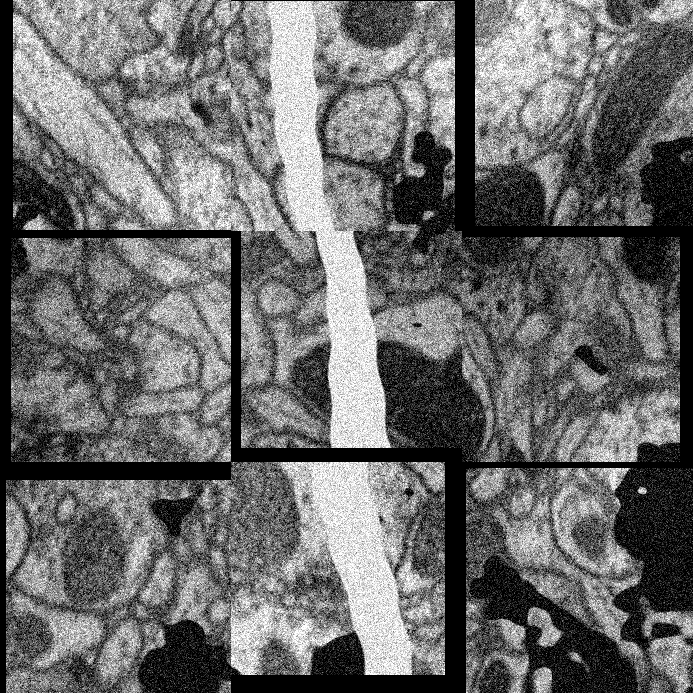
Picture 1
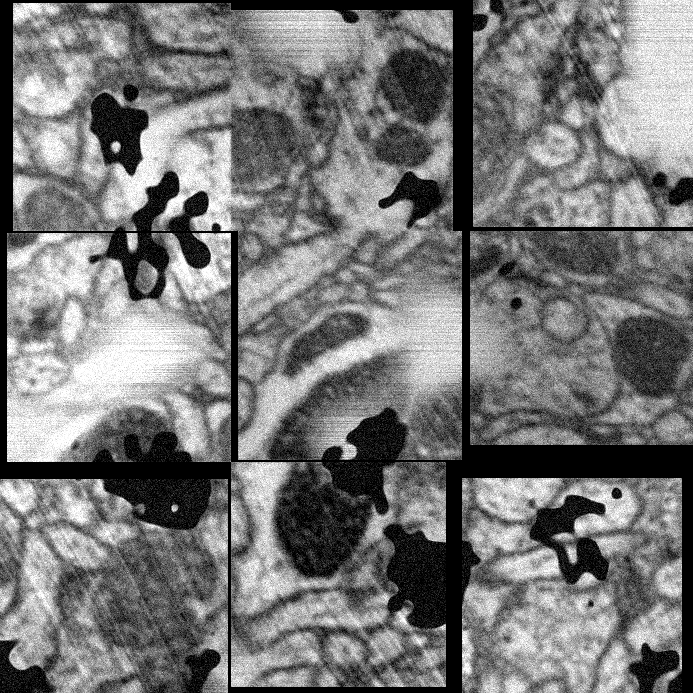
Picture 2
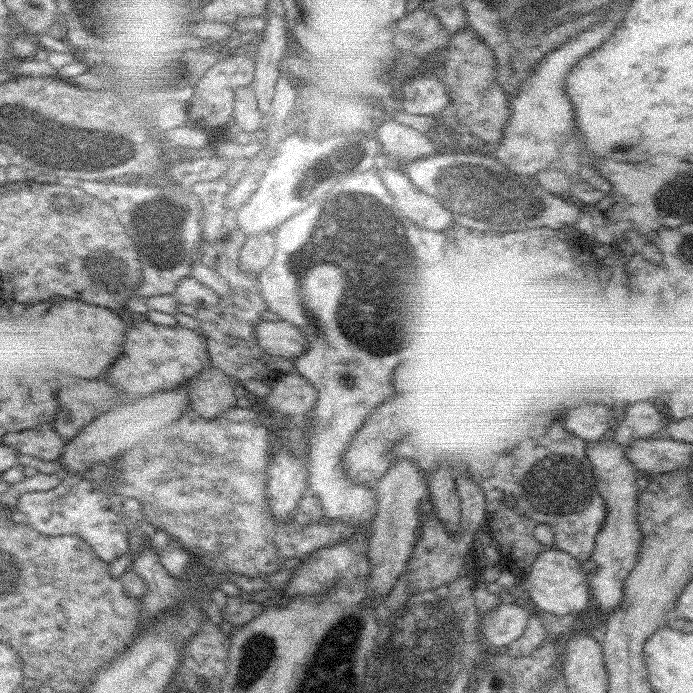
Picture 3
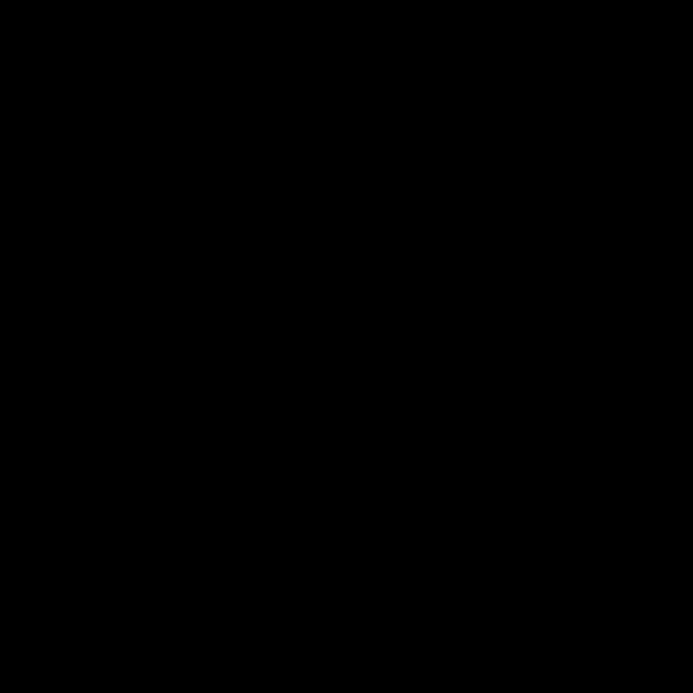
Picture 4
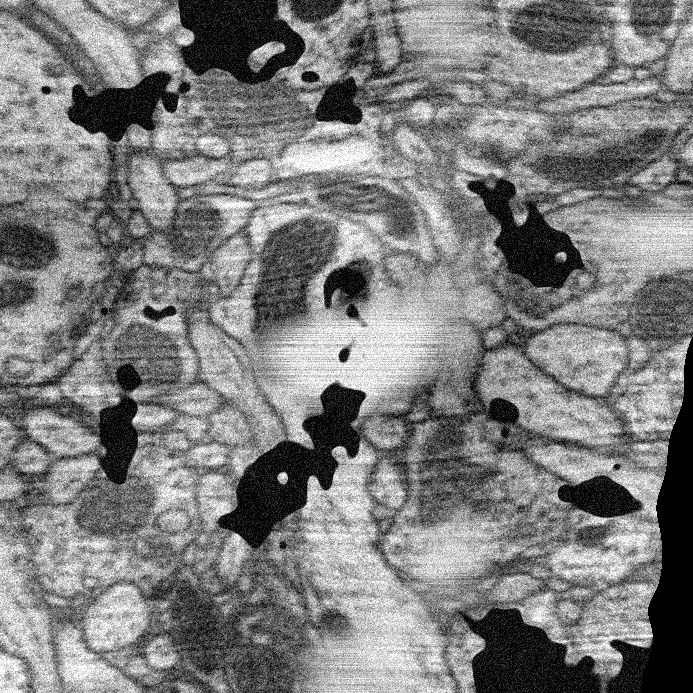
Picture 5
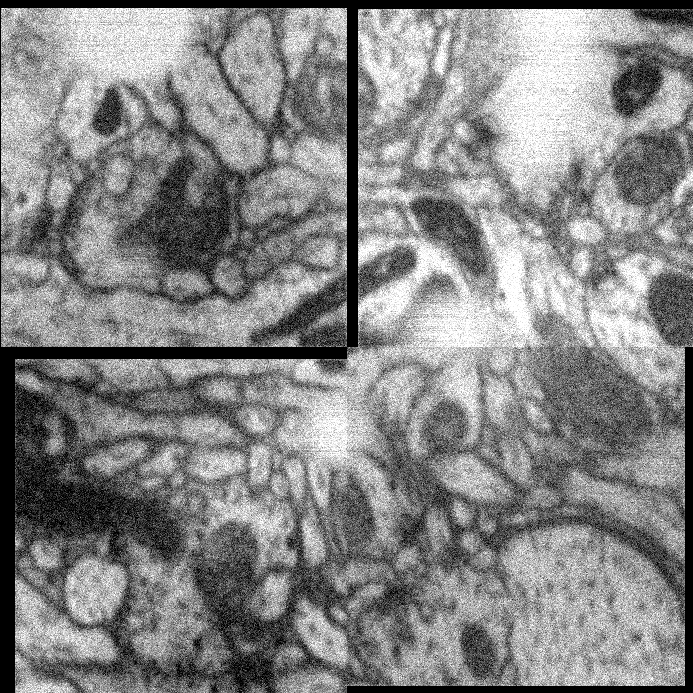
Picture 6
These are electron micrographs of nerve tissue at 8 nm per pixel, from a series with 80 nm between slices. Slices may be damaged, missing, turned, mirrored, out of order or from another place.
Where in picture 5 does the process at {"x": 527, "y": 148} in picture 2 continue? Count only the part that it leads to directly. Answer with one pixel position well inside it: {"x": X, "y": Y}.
{"x": 159, "y": 652}

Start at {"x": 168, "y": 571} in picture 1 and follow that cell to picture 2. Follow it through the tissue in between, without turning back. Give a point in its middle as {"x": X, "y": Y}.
{"x": 21, "y": 495}

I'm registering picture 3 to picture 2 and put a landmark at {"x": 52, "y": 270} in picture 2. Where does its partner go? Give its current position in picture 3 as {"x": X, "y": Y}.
{"x": 216, "y": 87}

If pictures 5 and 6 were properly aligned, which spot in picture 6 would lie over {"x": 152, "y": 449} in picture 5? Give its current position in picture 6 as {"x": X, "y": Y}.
{"x": 278, "y": 517}

